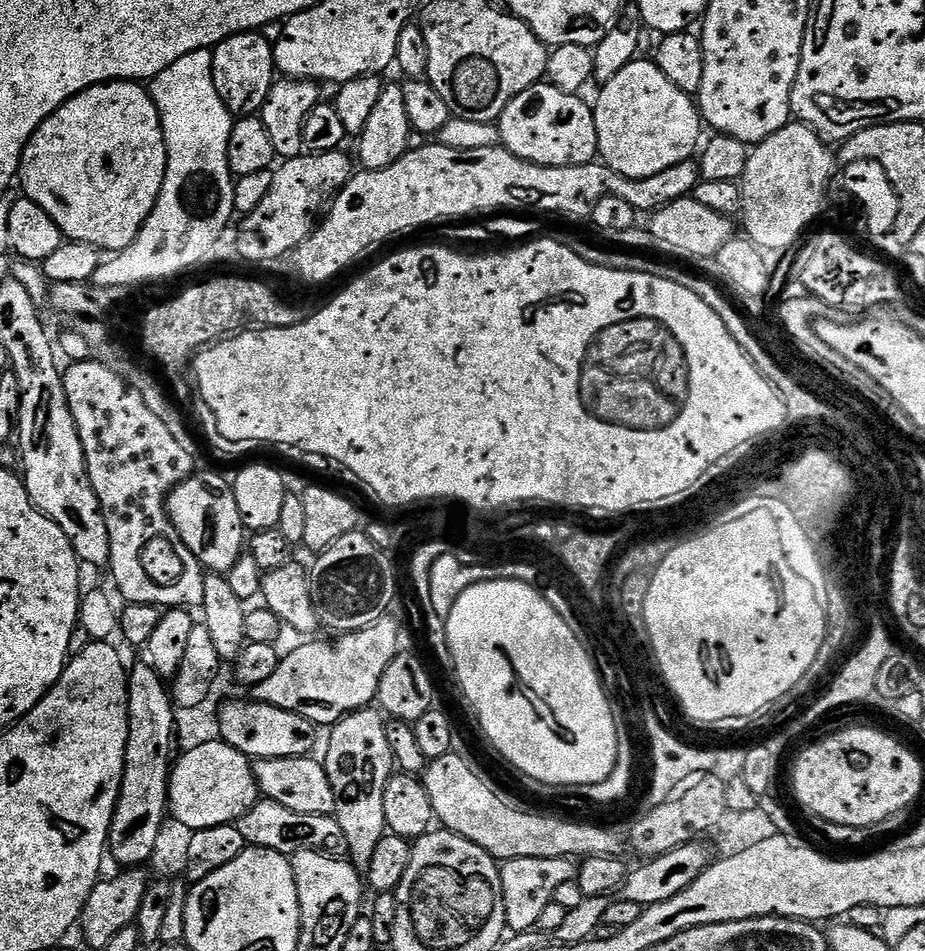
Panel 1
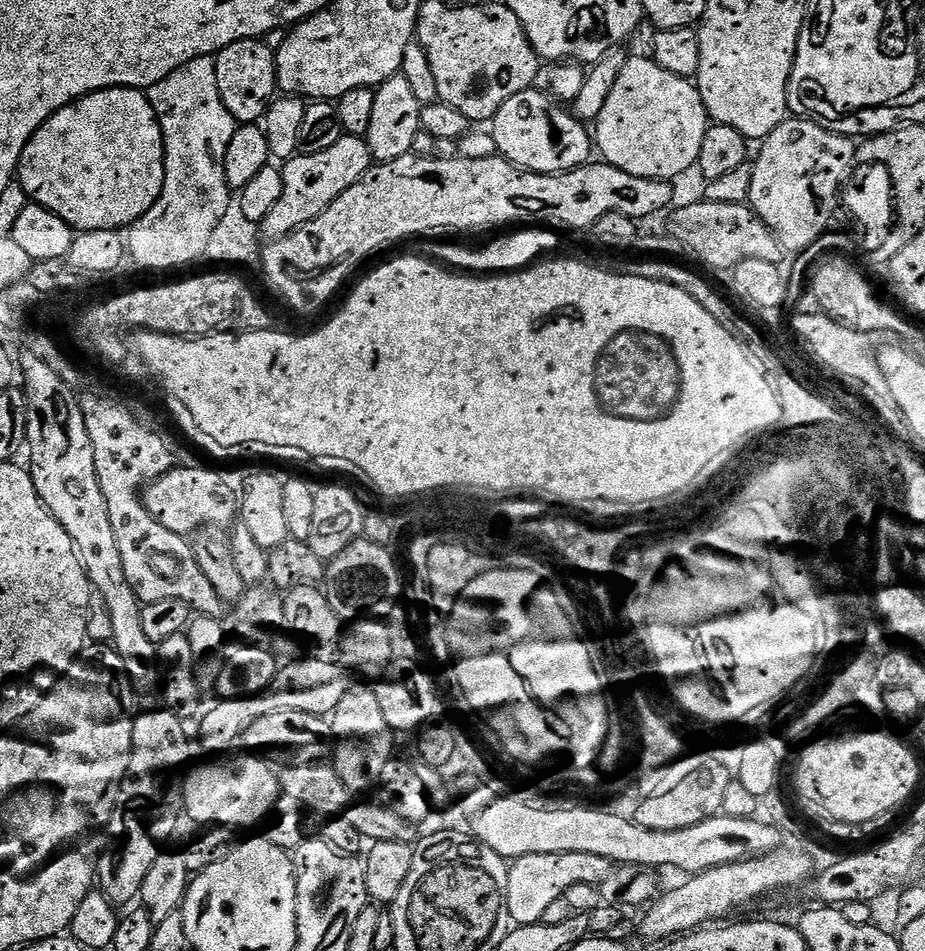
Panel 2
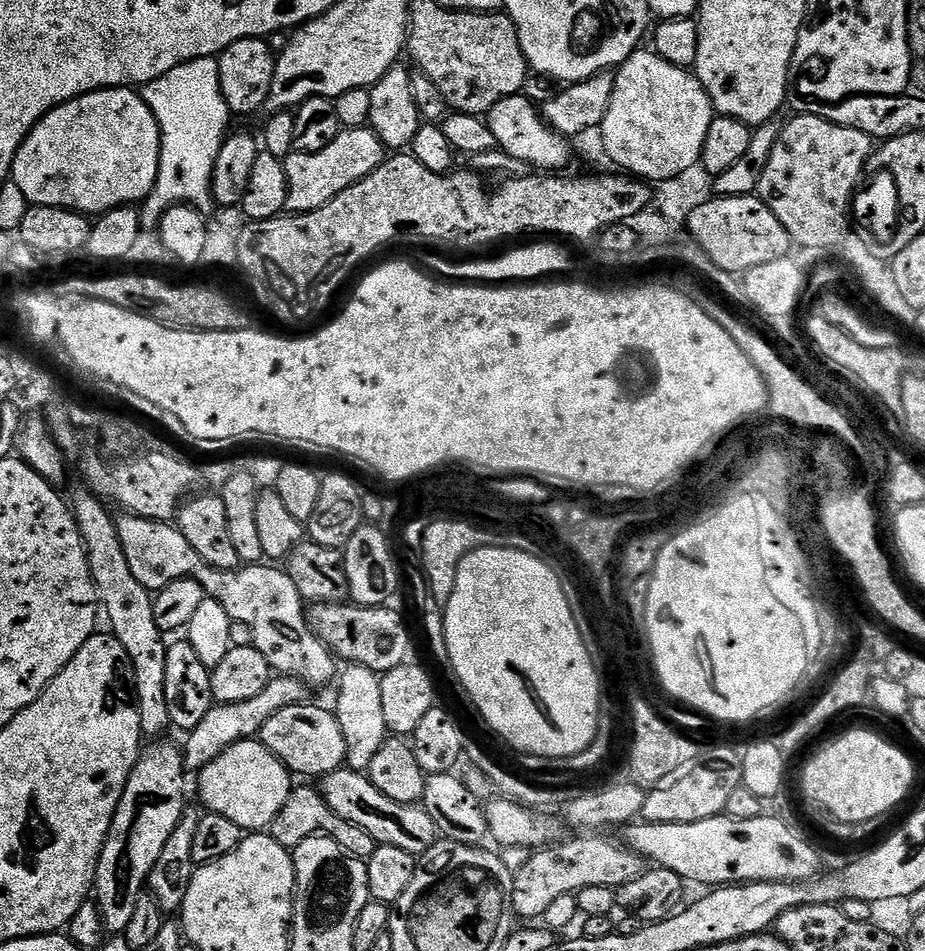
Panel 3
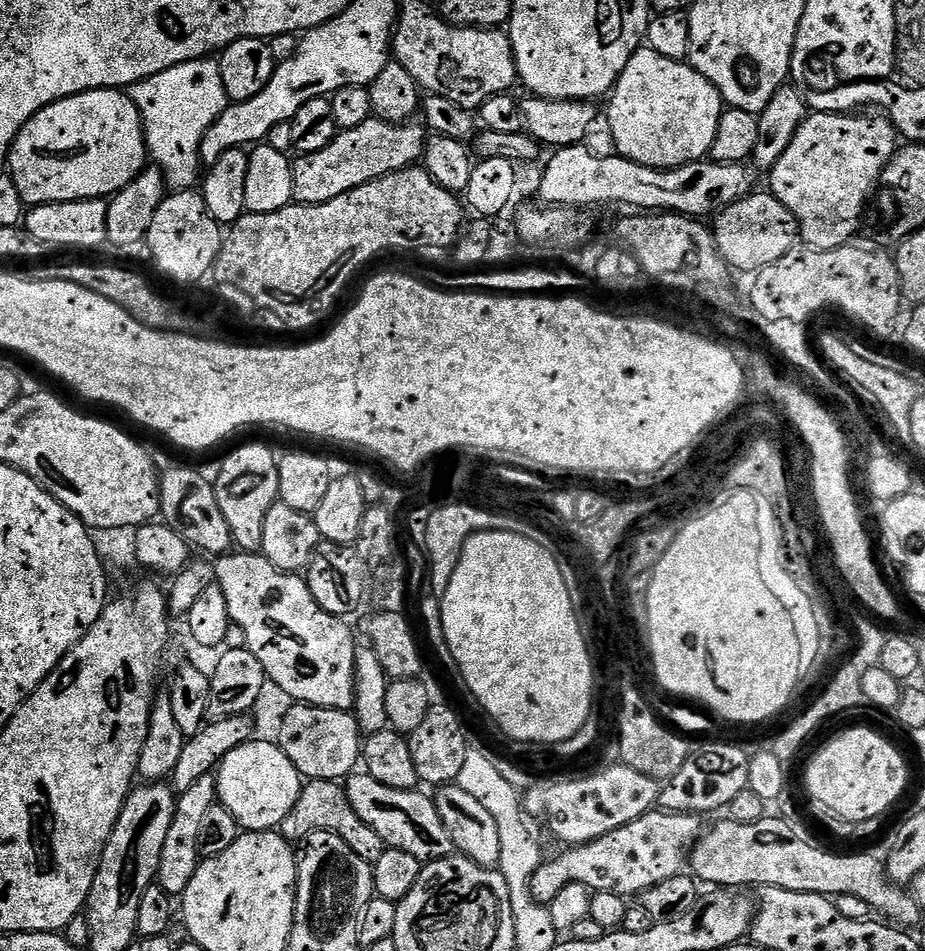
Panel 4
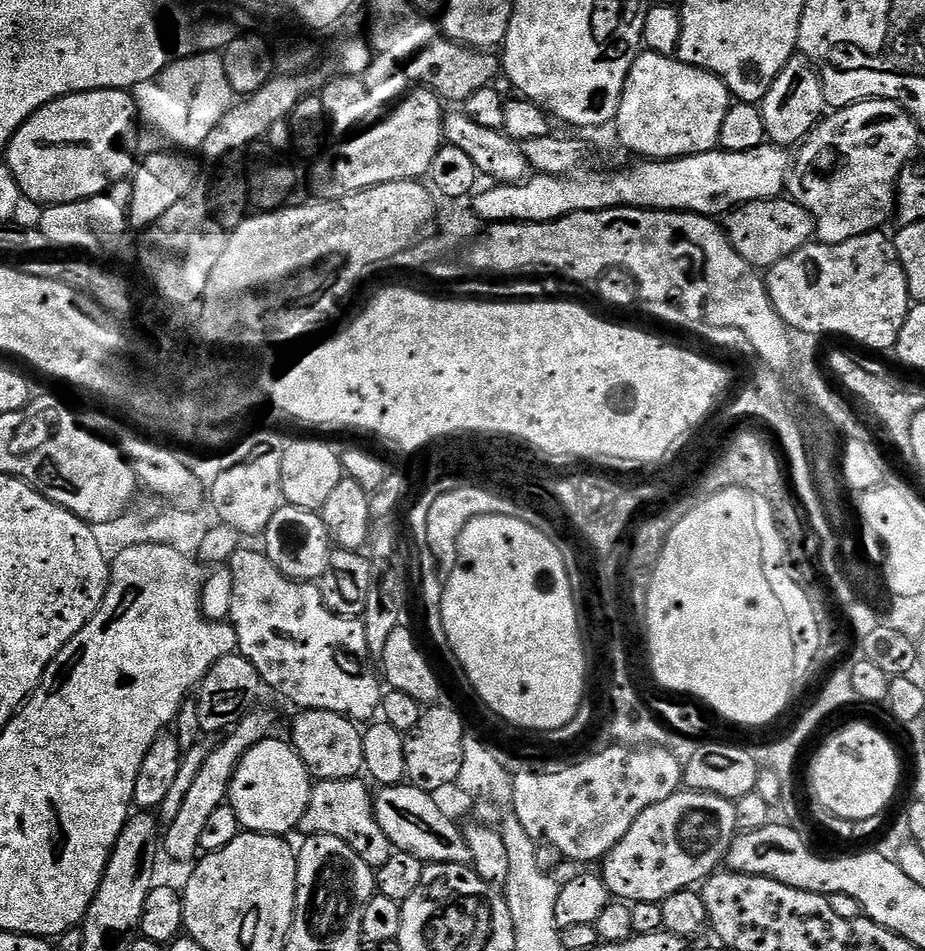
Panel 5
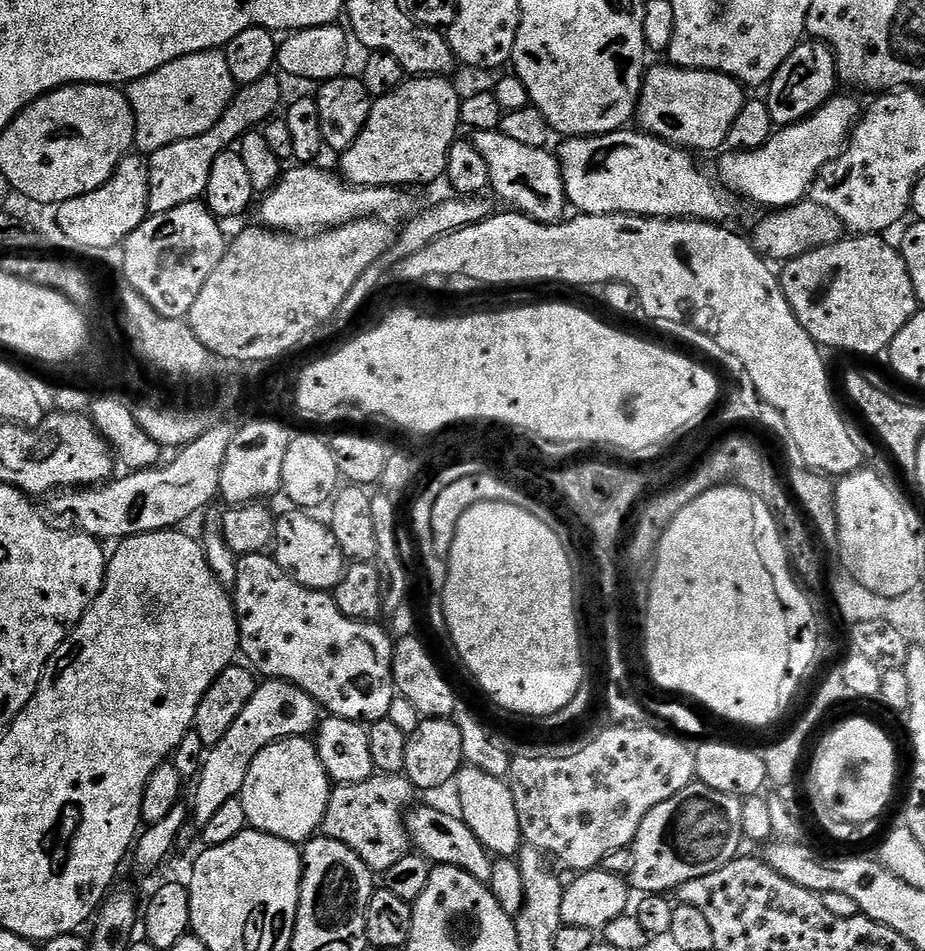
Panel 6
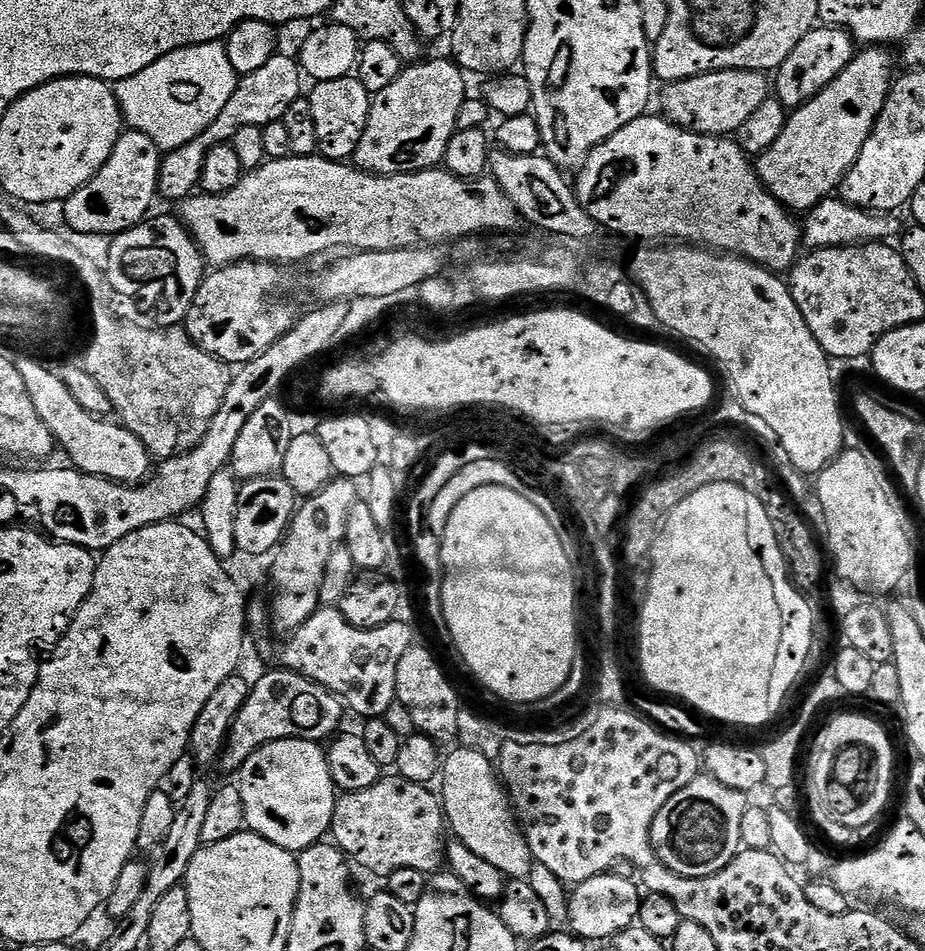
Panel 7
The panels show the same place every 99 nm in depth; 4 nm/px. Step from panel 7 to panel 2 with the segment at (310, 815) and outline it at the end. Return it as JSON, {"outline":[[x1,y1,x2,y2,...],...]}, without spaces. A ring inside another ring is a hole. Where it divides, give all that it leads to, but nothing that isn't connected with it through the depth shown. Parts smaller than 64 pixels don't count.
{"outline":[[256,754,236,756,233,760,216,758,213,764,200,764,183,777,183,811,199,826,223,826,233,830,267,821,282,795,277,769]]}

